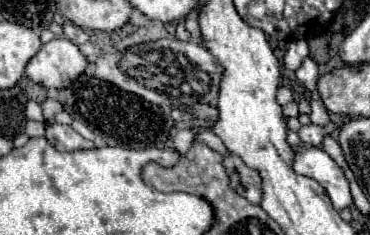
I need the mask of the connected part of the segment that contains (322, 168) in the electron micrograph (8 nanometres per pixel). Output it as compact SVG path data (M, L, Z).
M302 146L300 150L296 150L294 170L318 180L326 188L336 210L344 210L354 204L350 182L346 180L344 170L322 148Z

